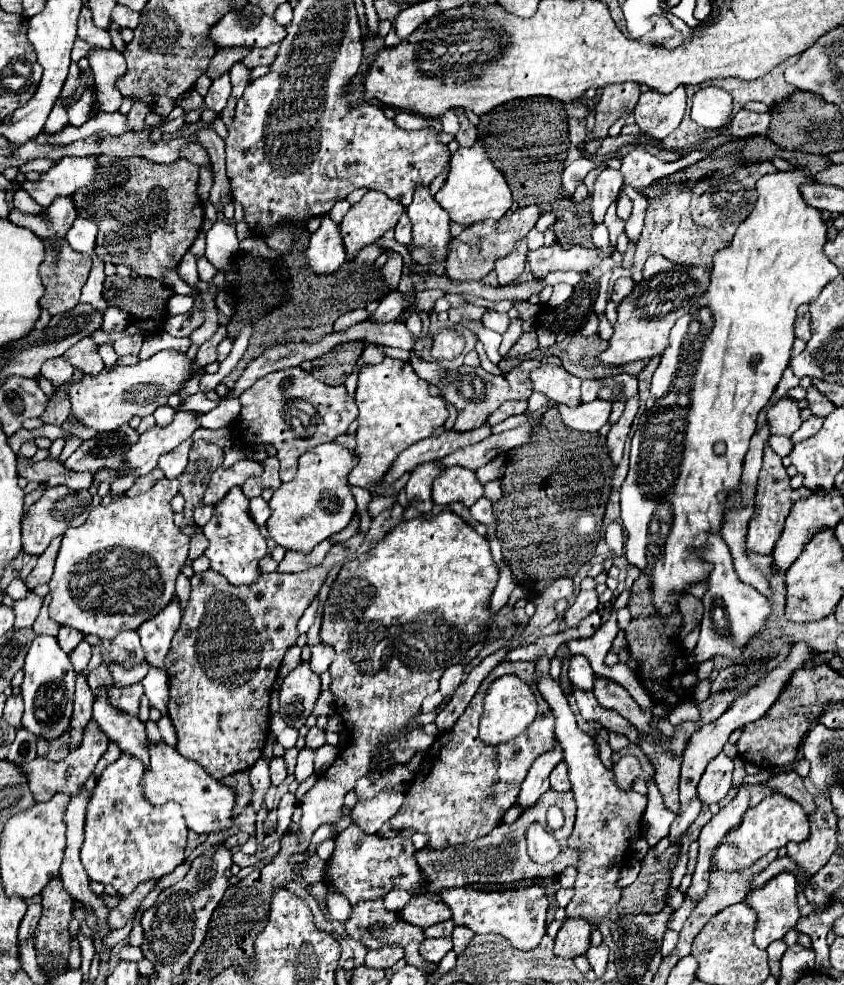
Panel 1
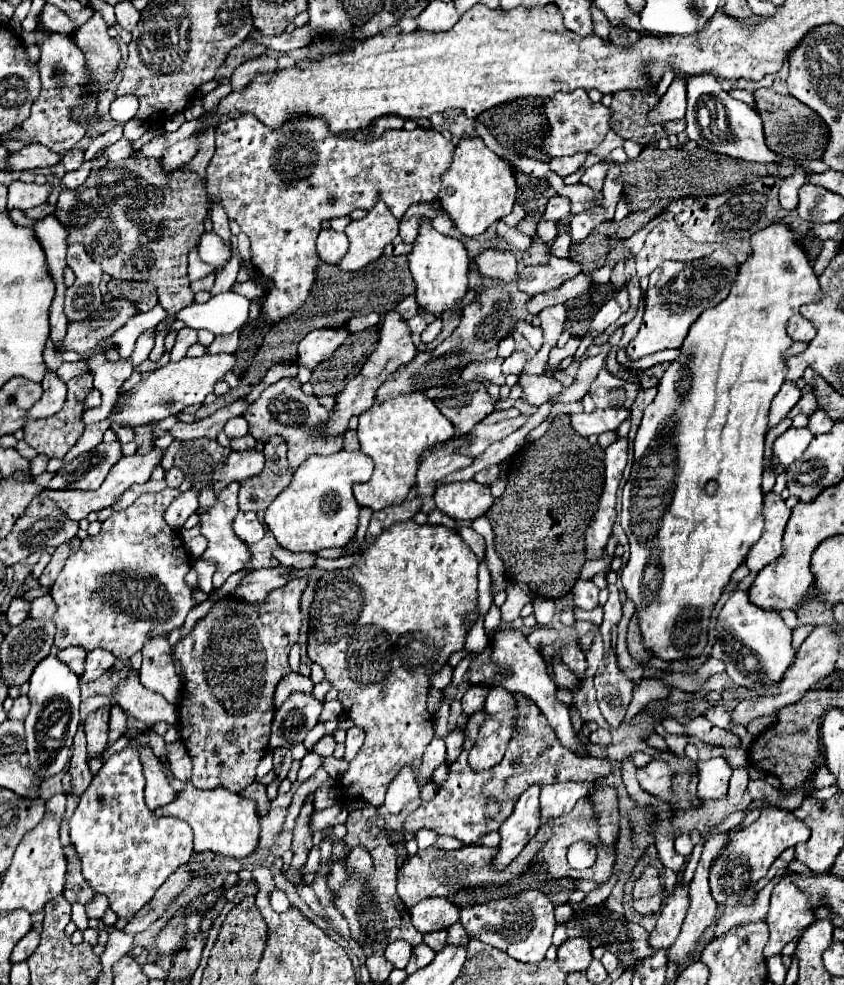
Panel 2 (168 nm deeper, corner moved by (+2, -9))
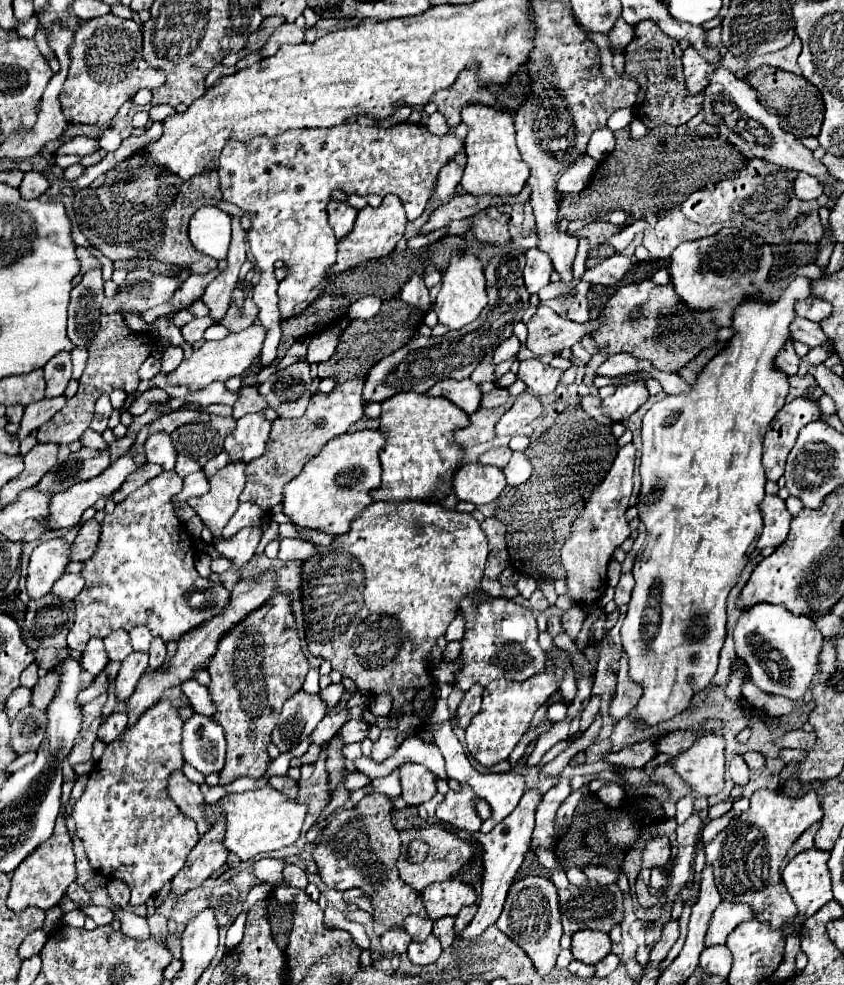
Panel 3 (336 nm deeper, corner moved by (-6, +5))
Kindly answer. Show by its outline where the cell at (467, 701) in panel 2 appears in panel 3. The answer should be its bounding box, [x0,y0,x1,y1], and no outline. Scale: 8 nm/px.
[456,685,484,727]

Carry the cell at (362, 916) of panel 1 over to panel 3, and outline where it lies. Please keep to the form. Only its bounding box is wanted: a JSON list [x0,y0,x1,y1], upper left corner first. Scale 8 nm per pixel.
[314,793,426,929]

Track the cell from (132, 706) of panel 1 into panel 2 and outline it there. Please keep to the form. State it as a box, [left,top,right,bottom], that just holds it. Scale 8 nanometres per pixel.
[108,707,126,745]

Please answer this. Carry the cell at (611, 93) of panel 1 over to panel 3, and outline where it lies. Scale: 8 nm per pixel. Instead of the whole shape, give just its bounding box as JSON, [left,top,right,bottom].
[626,21,702,129]

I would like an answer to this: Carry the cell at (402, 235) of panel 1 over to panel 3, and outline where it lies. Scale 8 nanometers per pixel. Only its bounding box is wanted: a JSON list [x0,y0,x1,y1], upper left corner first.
[428,151,464,203]

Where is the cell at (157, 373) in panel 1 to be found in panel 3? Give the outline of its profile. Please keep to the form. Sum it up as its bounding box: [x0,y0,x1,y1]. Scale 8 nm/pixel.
[168,325,266,391]

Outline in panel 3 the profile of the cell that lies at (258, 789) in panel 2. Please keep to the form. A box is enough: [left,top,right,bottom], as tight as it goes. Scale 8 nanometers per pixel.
[268,777,298,799]

